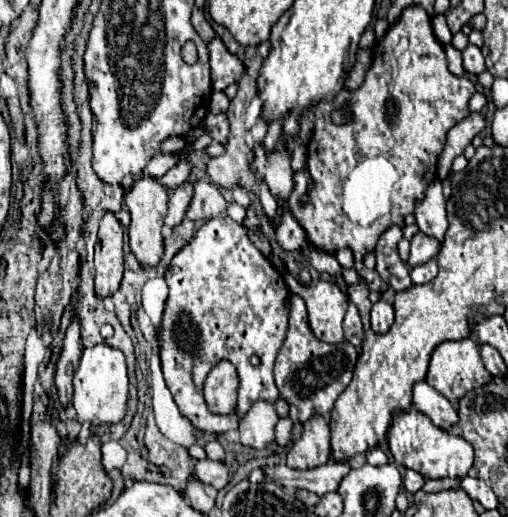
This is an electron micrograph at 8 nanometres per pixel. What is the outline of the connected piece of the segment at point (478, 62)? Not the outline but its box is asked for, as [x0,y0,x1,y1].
[463,44,485,74]

